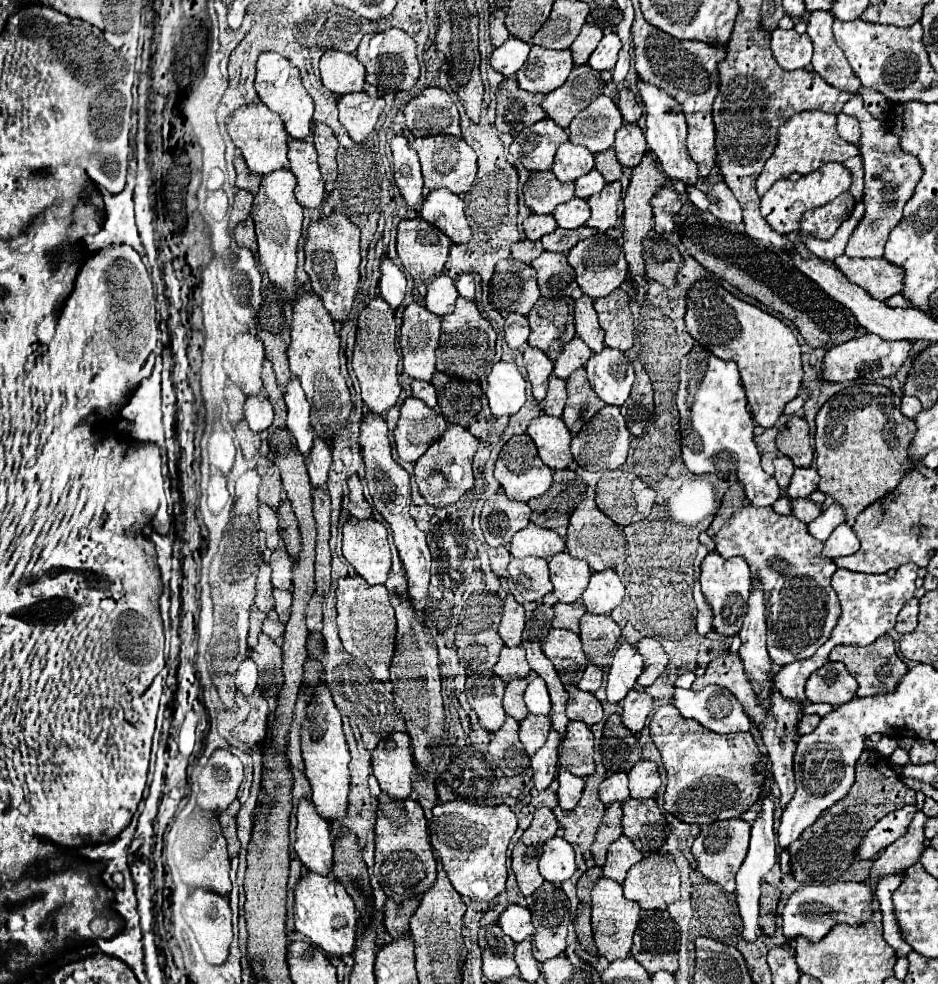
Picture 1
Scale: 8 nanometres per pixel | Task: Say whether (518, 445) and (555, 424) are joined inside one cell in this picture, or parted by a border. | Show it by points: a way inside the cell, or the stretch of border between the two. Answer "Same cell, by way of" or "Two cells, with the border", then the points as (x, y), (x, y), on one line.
Two cells, with the border (526, 433), (534, 440), (538, 448), (538, 455), (542, 458), (542, 461), (553, 470)

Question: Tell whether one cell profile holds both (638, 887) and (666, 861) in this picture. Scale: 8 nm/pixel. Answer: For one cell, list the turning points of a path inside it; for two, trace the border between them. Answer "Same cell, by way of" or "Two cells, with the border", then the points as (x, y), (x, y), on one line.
Same cell, by way of (653, 876)

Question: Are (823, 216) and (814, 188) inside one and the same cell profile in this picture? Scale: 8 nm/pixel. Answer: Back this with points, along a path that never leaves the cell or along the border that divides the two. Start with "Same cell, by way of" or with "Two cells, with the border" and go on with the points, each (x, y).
Two cells, with the border (797, 231), (802, 213), (805, 213), (808, 209), (827, 205), (838, 195), (849, 192)

